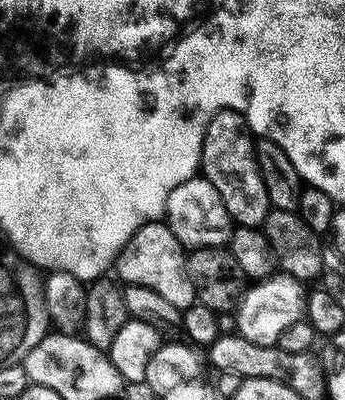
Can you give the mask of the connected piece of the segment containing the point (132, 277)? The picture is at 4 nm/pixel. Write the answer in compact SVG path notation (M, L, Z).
M164 221L148 222L129 238L129 242L119 252L115 263L115 274L122 283L131 286L151 288L151 292L165 297L170 304L175 304L184 312L198 302L195 284L189 275L186 247L175 240L175 232Z

